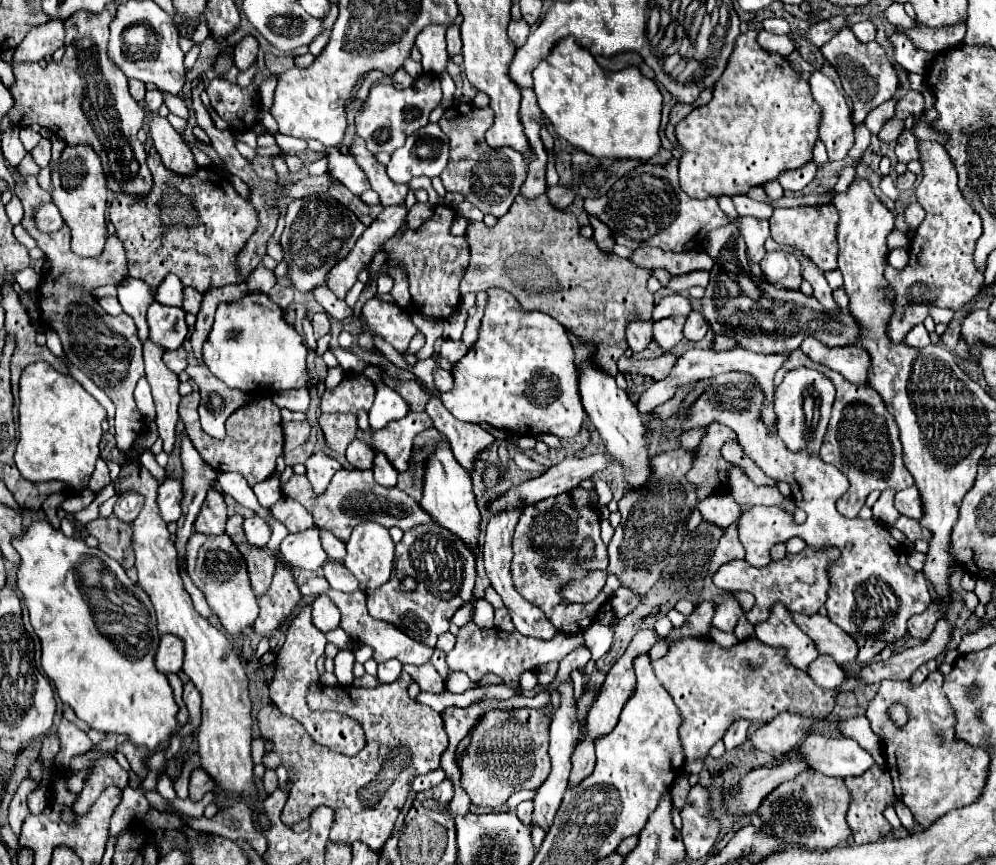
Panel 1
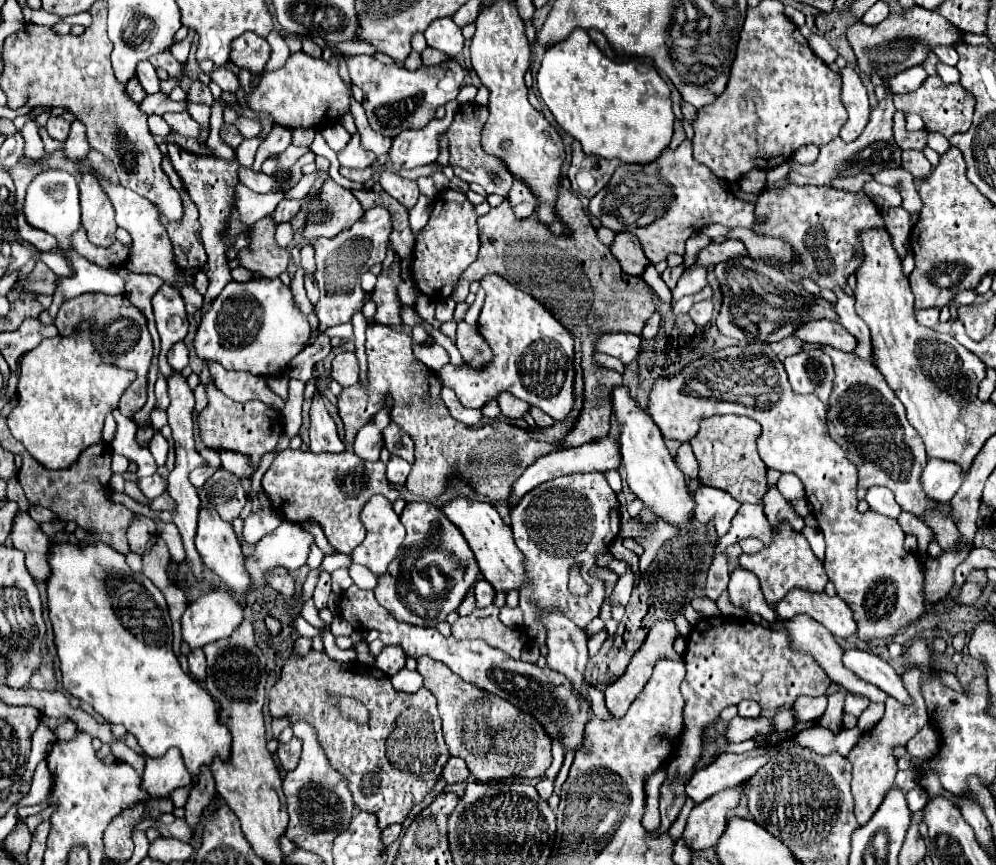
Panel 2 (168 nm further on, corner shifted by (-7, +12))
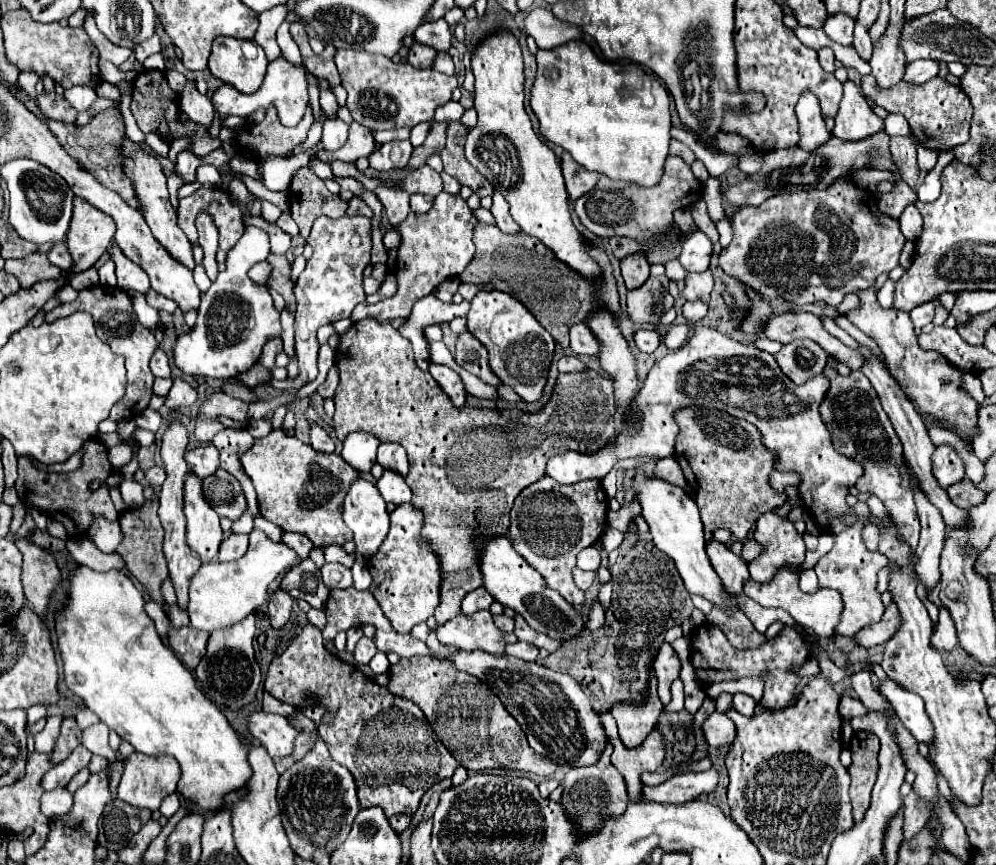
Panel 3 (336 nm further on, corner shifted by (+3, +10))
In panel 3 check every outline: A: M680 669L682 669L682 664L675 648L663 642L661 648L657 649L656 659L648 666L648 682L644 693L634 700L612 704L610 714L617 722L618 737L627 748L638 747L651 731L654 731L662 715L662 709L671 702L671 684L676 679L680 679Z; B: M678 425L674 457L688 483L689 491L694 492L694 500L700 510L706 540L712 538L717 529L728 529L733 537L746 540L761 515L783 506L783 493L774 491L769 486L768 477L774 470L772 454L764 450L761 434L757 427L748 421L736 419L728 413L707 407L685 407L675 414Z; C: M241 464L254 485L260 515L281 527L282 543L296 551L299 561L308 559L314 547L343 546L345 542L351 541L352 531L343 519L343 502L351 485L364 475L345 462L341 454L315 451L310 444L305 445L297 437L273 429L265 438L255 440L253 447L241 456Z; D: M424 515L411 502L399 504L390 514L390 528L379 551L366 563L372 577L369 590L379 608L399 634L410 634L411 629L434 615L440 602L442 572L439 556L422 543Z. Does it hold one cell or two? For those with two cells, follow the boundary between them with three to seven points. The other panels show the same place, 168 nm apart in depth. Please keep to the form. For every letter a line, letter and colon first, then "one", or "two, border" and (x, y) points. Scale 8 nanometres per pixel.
A: two, border (653, 663), (658, 697), (664, 705)
B: one
C: two, border (283, 532), (285, 530), (301, 532), (314, 546)
D: one

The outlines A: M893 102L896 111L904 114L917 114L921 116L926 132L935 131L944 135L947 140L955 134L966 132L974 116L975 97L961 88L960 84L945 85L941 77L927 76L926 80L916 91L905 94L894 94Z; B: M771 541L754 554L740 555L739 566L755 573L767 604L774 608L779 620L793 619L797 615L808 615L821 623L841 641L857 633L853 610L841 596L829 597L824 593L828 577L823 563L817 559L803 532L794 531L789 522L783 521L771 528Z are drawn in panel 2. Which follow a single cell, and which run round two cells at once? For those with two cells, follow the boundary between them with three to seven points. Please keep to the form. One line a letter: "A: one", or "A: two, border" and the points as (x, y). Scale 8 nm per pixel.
A: one
B: two, border (822, 592), (794, 587), (774, 607)

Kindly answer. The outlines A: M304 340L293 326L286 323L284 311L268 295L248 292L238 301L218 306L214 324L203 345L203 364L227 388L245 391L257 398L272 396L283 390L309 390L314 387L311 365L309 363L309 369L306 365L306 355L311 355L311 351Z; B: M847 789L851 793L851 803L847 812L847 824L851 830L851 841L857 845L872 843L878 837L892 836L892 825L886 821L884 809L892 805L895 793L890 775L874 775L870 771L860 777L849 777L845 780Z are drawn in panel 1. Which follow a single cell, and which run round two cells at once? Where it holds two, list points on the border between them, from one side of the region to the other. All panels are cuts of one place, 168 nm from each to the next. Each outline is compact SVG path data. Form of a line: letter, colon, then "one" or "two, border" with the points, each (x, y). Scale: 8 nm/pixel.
A: one
B: one

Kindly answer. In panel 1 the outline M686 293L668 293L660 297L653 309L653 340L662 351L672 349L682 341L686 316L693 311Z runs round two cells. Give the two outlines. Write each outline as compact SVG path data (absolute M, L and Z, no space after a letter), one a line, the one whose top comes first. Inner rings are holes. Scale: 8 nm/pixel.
M666 292L664 296L660 297L660 301L655 303L652 315L653 322L668 317L687 316L690 311L693 311L690 302L686 293Z
M674 316L653 322L653 340L662 351L672 349L682 341L686 316Z

